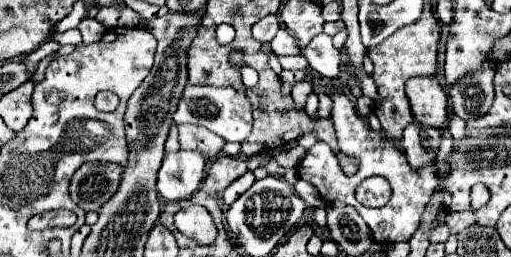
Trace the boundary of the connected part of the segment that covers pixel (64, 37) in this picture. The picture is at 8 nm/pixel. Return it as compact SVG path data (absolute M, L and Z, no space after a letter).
M68 29L64 33L58 33L58 35L52 35L54 41L58 41L60 45L80 45L82 43L82 35L78 29Z

